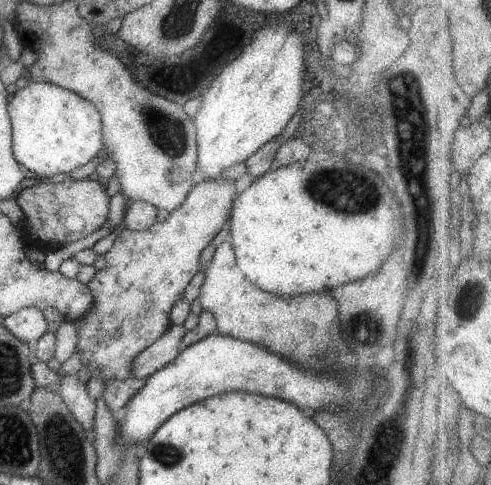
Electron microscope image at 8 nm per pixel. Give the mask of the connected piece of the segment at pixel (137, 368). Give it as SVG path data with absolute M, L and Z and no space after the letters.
M170 325L168 329L153 344L144 348L131 363L130 376L136 379L146 379L156 370L174 361L179 354L179 343L187 330L183 326Z

